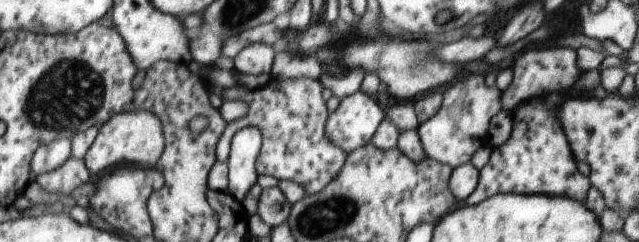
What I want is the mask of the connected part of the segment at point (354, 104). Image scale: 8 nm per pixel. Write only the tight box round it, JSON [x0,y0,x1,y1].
[324,90,384,155]

